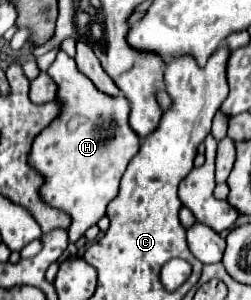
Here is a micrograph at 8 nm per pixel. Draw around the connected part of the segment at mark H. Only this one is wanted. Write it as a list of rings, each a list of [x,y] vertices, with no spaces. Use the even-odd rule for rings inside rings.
[[[62,49],[50,65],[48,75],[58,85],[56,103],[60,105],[60,113],[34,137],[28,163],[44,179],[40,199],[70,215],[72,225],[68,229],[68,239],[76,243],[88,227],[96,225],[106,215],[106,207],[118,195],[120,179],[130,159],[140,149],[140,139],[132,133],[128,123],[128,99],[124,95],[108,97],[100,93],[100,89],[80,73],[76,61]]]

